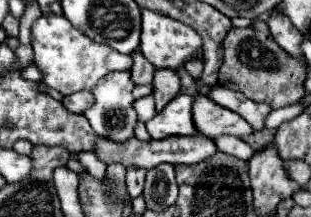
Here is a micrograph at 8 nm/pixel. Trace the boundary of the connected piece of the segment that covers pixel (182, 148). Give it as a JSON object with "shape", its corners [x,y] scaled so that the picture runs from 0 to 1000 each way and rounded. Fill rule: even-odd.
{"shape":[[[633,618],[633,627],[595,627],[595,636],[531,636],[531,645],[486,645],[486,654],[453,654],[441,636],[428,636],[428,654],[402,654],[389,673],[376,673],[370,654],[338,654],[338,636],[312,636],[305,645],[305,719],[338,756],[363,756],[383,747],[402,774],[460,774],[460,783],[486,783],[505,774],[524,747],[543,756],[640,756],[666,728],[678,728],[685,710],[698,710],[698,673],[678,636]]]}

